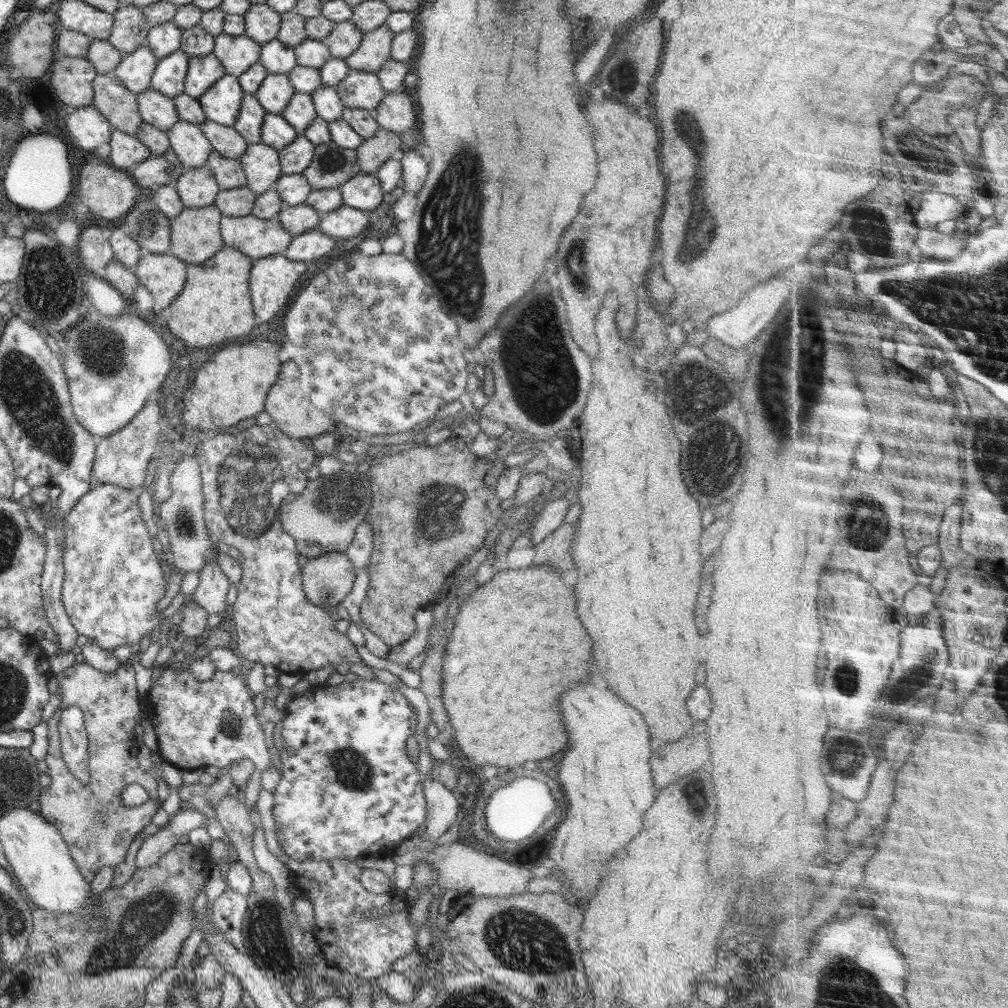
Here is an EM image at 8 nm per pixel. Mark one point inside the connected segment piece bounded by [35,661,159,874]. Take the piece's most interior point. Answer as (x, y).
(98, 828)

